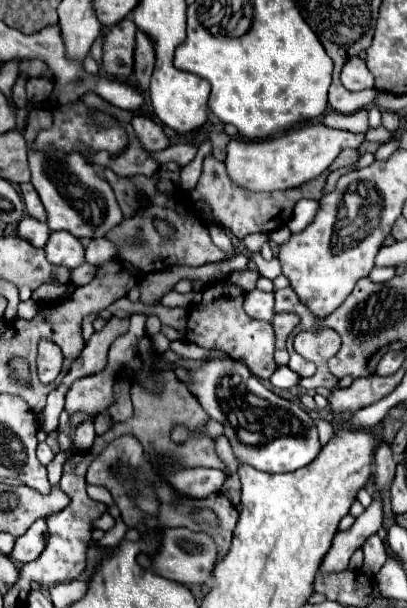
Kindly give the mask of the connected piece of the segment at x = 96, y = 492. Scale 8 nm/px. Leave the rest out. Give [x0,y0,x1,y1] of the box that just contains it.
[88,485,114,505]

